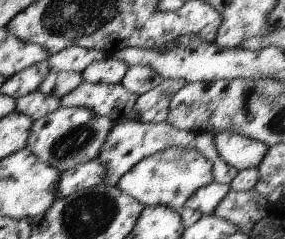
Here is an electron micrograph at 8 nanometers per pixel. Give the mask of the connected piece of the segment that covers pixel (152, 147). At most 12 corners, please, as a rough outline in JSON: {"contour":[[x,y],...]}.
{"contour":[[118,120],[97,160],[112,187],[140,160],[193,146],[195,134],[160,123]]}

